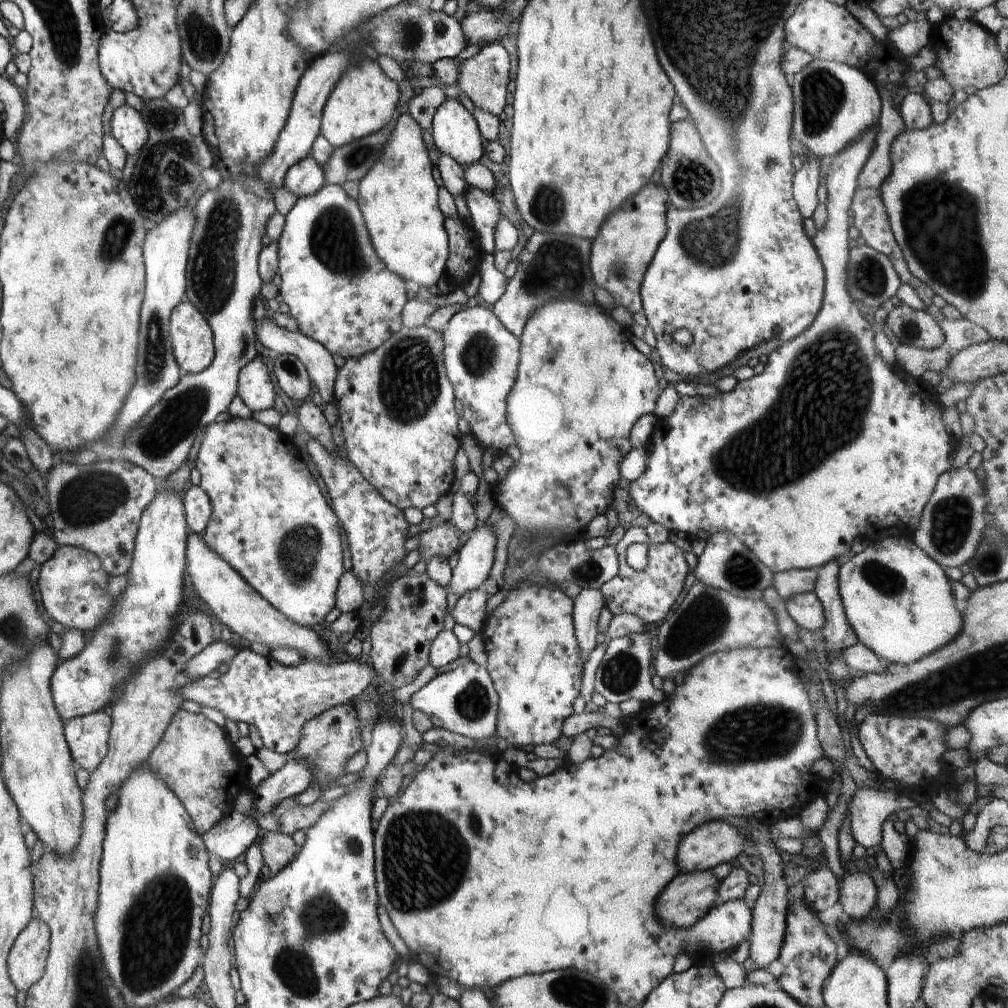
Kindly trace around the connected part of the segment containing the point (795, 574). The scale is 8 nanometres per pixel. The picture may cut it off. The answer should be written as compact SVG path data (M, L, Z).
M790 569L773 576L773 587L778 591L783 603L798 593L814 590L817 569Z

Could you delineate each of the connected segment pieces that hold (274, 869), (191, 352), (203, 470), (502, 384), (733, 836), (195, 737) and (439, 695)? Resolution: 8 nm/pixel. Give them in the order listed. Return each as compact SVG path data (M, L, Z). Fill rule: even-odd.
M280 831L266 834L260 840L260 844L263 862L270 868L272 874L277 874L284 867L287 867L301 851L301 846L296 845L291 835Z
M182 300L171 312L169 335L182 374L209 368L215 355L213 332L205 316L187 300Z
M231 417L222 423L212 422L206 428L206 434L202 444L200 444L199 452L196 454L195 468L199 470L201 475L200 486L209 494L212 503L212 516L210 522L202 534L203 541L209 546L210 550L214 550L217 555L227 562L238 574L256 591L267 603L270 603L277 611L280 611L287 619L296 624L311 627L324 622L326 615L335 607L337 588L340 577L345 573L342 565L342 538L340 537L341 524L331 506L326 502L326 498L322 495L318 483L308 465L304 462L298 446L294 442L294 438L280 432L278 429L268 428L261 422L249 419L241 419Z
M480 305L456 313L442 332L445 371L453 384L455 398L462 403L462 417L471 426L471 434L484 452L490 450L493 458L507 454L508 446L515 444L514 433L506 418L506 399L516 382L519 338L502 326L492 310Z
M724 820L708 821L682 837L677 856L679 872L714 869L719 864L737 860L736 858L740 856L740 853L743 853L744 844L746 844L745 836L736 827L726 823Z
M180 708L162 740L145 760L146 767L161 776L182 801L198 834L204 835L233 809L246 778L243 758L230 751L231 745L225 729L219 728L202 713L195 714Z
M474 661L437 674L411 698L413 710L425 712L434 727L461 734L473 741L488 738L496 730L499 696L488 674L488 669Z

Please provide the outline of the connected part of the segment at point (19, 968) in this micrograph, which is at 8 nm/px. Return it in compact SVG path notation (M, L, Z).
M38 917L17 937L18 944L14 944L14 952L10 952L10 976L14 976L18 990L28 990L45 973L52 934L48 934L48 925Z

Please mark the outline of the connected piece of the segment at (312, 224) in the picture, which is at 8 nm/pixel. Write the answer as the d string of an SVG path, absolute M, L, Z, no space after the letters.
M325 184L316 194L307 197L298 197L296 204L285 216L285 225L281 237L277 241L277 253L279 256L279 265L277 272L280 274L279 300L286 303L290 309L289 313L297 324L297 331L304 336L322 344L331 355L338 354L345 359L357 359L369 352L376 350L392 334L398 332L403 327L401 314L405 304L408 302L406 292L411 285L396 273L386 271L385 264L378 258L375 248L371 243L368 229L366 228L359 204L357 200L350 198L341 185Z

